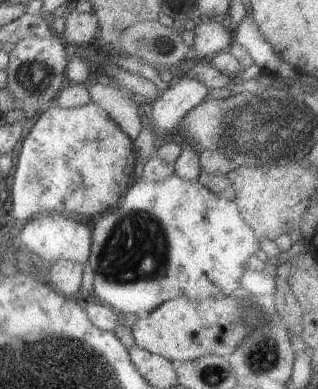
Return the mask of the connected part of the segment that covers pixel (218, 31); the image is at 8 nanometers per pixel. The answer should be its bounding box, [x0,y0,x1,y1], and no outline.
[191,20,232,61]

